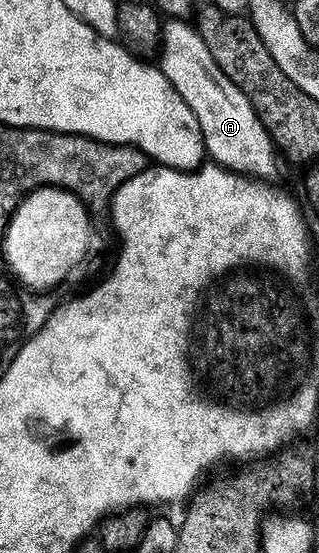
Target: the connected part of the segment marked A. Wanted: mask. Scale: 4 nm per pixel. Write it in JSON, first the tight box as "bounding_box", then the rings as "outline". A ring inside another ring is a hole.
{"bounding_box":[159,19,279,179],"outline":[[[169,19],[161,31],[159,68],[175,91],[191,107],[195,119],[199,119],[199,131],[203,135],[206,154],[216,164],[239,173],[242,177],[273,179],[277,173],[279,154],[269,132],[263,127],[257,112],[251,107],[247,95],[211,59],[207,43],[197,34],[188,20]],[[189,24],[189,25],[188,25]]]}

